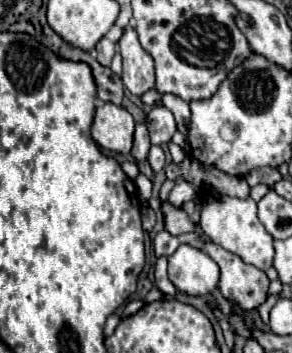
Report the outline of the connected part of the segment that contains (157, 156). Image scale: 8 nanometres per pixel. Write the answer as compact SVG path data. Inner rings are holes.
M151 146L151 152L149 152L149 164L155 172L159 172L163 166L165 166L165 152L161 146Z

